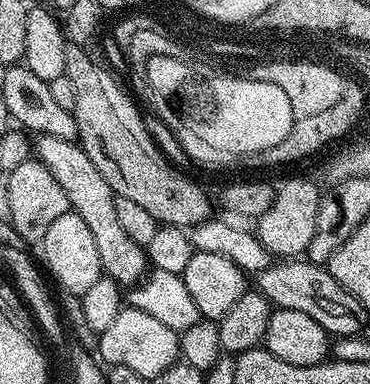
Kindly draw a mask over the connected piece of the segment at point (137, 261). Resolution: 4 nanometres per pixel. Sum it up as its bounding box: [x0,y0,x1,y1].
[35,136,147,287]

